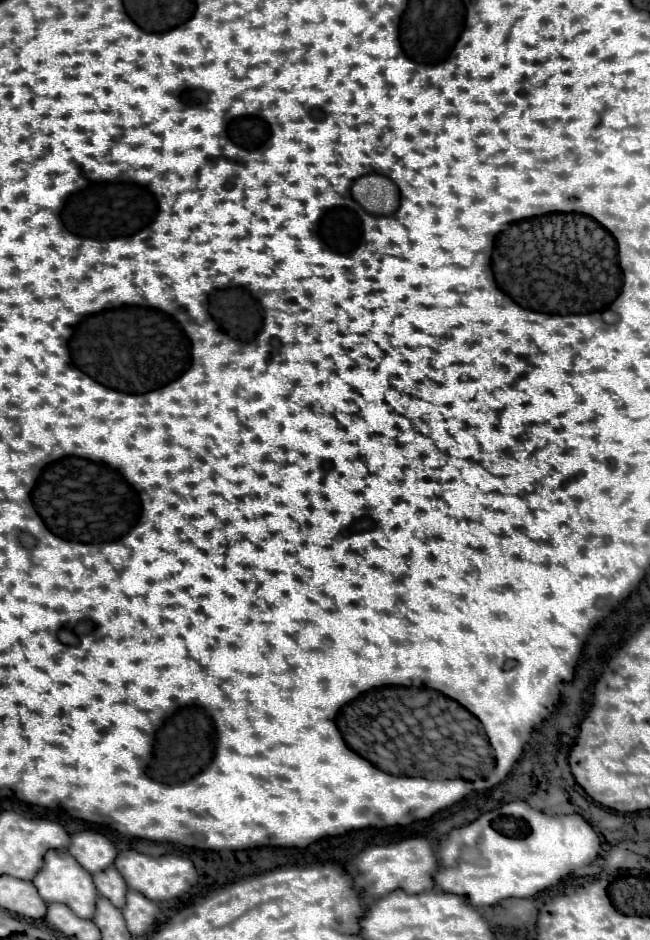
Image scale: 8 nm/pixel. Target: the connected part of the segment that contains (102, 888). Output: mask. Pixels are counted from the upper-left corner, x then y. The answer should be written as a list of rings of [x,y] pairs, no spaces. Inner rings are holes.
[[[110,866],[108,870],[102,870],[100,874],[94,874],[94,884],[96,884],[96,890],[100,896],[108,898],[114,906],[122,908],[124,902],[126,902],[126,892],[128,892],[128,886],[122,878],[122,874]]]

